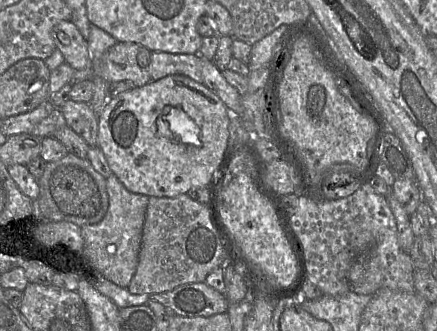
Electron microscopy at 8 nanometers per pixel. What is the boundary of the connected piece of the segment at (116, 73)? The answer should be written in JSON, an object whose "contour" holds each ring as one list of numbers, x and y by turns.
{"contour":[[117,42,101,58,93,58,90,69,75,70,74,81,99,75,109,83,128,80,140,87,151,81,150,56,151,51,141,44]]}

